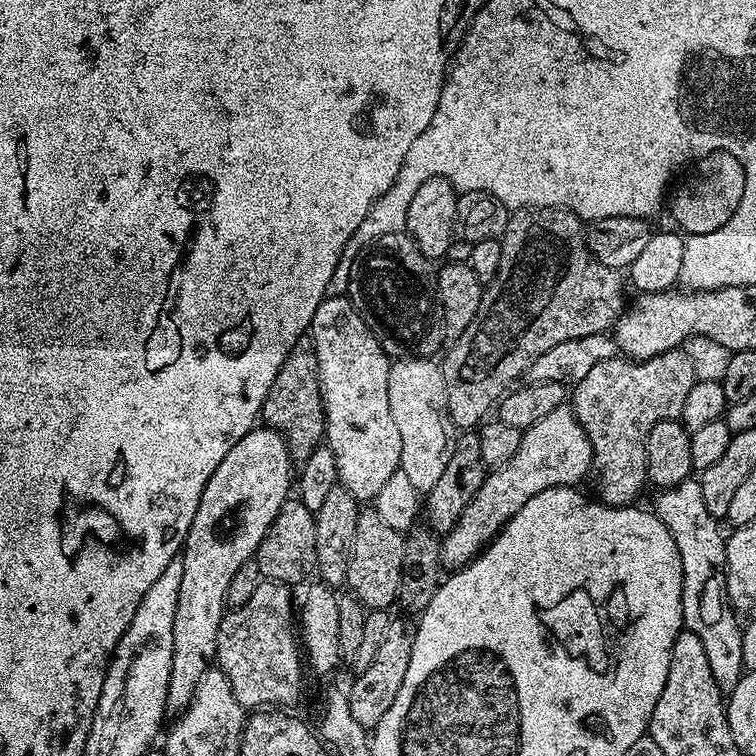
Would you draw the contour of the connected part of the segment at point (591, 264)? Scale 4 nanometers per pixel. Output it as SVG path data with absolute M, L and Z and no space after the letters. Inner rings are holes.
M517 208L509 215L504 235L499 239L500 249L502 250L502 262L498 262L498 270L494 274L494 278L487 281L484 293L480 299L480 305L478 306L478 314L474 314L474 322L470 322L470 326L466 326L466 330L462 330L462 334L458 339L451 341L450 347L452 349L448 353L446 353L447 351L443 353L443 356L445 355L444 360L442 359L442 367L444 370L444 381L446 382L446 406L448 407L450 418L457 429L475 429L489 415L487 412L491 408L493 411L497 407L500 397L527 373L534 362L538 362L538 358L542 358L542 354L546 354L546 350L554 350L554 346L558 346L562 342L570 342L570 338L586 338L590 334L607 333L615 325L616 321L619 320L621 312L626 307L626 300L624 301L625 281L617 269L610 266L602 266L602 262L598 262L598 258L593 256L591 250L588 249L588 244L584 240L585 231L585 225L580 217L575 216L573 212L565 208Z

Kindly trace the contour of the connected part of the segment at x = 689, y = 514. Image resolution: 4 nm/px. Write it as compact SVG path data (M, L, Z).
M689 478L678 486L666 488L655 493L656 517L670 530L674 546L678 546L678 558L682 558L682 614L684 628L698 634L706 650L706 659L718 682L720 691L727 694L738 686L740 677L746 669L742 662L742 624L737 613L728 602L726 590L726 550L725 533L720 533L717 517L706 510L702 502L702 486L699 479Z

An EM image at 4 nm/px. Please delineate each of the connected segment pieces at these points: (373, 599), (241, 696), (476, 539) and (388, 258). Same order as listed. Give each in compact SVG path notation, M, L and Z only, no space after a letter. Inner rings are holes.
M375 510L361 511L358 526L354 526L354 538L348 551L348 578L346 581L351 595L355 596L365 609L388 610L397 603L402 578L402 550L404 536L395 532Z
M264 580L258 586L258 590L254 590L254 595L251 596L250 602L246 602L246 606L231 609L225 615L223 622L220 623L218 642L216 643L215 663L218 665L220 671L226 674L226 678L234 690L234 698L238 698L238 702L245 710L264 710L269 706L292 706L288 704L296 704L300 700L300 664L302 668L302 654L298 649L298 632L294 627L294 596L292 600L292 596L288 592L291 592L289 585L276 584L272 580Z
M567 403L558 406L546 418L534 422L534 426L523 429L518 442L518 454L506 462L506 466L493 468L487 473L482 486L474 498L462 510L458 522L441 539L440 563L445 569L455 570L472 563L492 539L506 526L506 522L530 498L551 488L571 488L579 485L579 480L589 475L592 467L592 447L590 438L576 421L576 416Z
M407 231L382 234L367 248L357 254L352 261L348 279L347 297L366 322L366 326L378 338L378 342L392 358L406 356L435 357L441 351L440 343L445 343L444 313L440 311L440 301L436 294L437 269L413 242Z

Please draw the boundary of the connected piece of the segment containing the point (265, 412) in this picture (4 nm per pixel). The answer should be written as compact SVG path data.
M306 334L286 354L274 386L266 394L266 402L260 411L263 423L273 428L288 447L288 455L293 461L303 462L310 458L311 452L322 444L324 435L324 403L320 397L318 378L318 354L312 345L311 335Z

